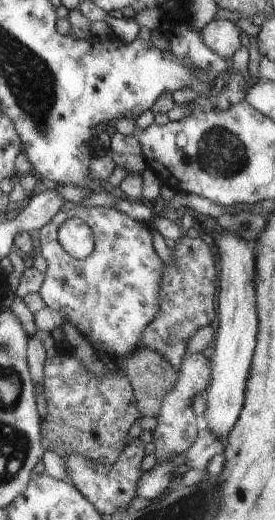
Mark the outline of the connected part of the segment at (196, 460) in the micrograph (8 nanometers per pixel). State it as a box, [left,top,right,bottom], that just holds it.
[184,425,225,470]

